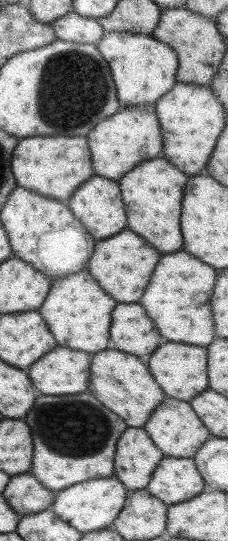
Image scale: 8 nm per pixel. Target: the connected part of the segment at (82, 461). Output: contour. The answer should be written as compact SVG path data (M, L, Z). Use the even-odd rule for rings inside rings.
M90 394L38 396L24 422L30 428L34 446L28 474L43 488L56 492L83 481L113 477L114 444L126 424Z

